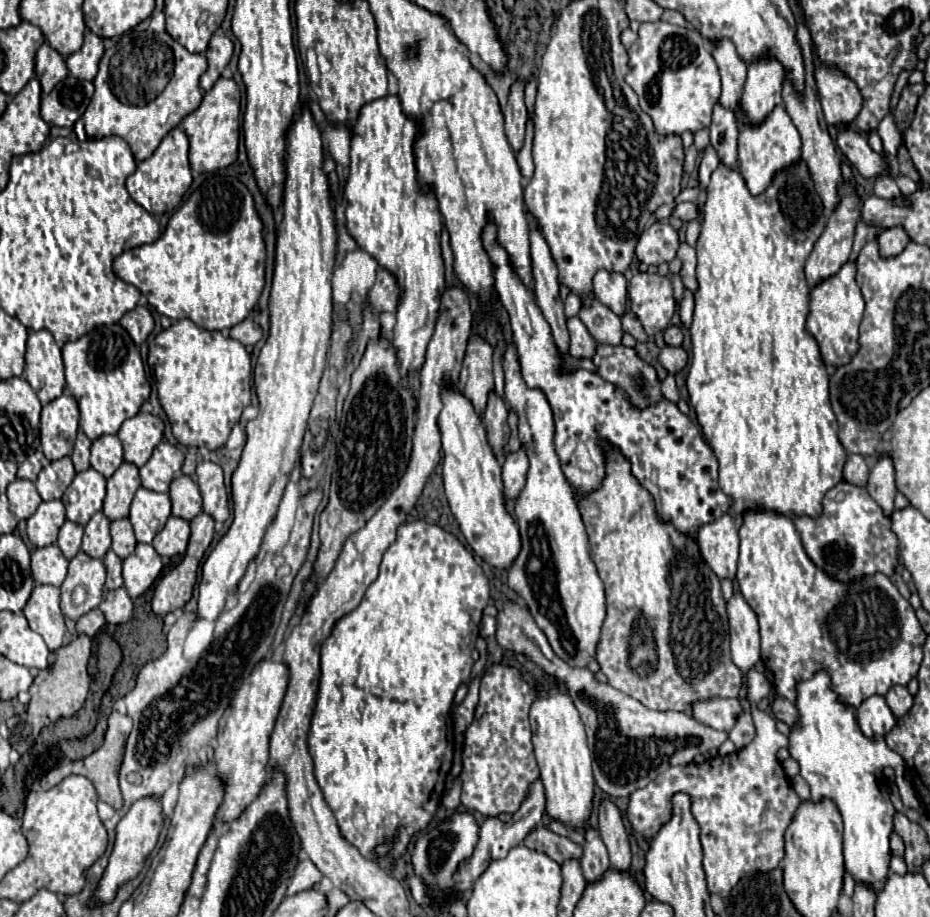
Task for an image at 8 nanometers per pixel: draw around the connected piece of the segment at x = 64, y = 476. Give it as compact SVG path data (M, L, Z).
M59 458L39 472L35 486L43 500L55 500L63 496L73 478L75 478L75 468L71 458Z

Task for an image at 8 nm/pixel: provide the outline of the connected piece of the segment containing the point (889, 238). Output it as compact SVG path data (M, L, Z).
M893 226L885 228L877 240L883 256L897 256L909 244L909 234L903 230L903 226Z

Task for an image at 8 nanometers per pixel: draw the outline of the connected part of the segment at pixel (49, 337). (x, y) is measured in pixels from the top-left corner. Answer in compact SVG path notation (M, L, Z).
M49 330L29 334L23 376L35 390L41 404L47 404L63 394L65 376L61 348L55 344L55 338Z

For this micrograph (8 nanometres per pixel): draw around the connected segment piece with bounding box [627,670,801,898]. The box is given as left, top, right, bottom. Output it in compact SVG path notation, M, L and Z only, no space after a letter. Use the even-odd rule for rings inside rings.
M751 670L747 674L747 688L747 698L751 700L751 714L757 728L755 740L729 756L717 756L705 760L703 764L687 764L665 770L651 784L635 790L627 808L631 826L645 838L653 838L661 824L671 816L669 798L675 792L687 792L693 798L691 812L701 826L701 844L705 852L703 868L707 874L709 892L719 894L721 898L725 898L745 874L753 870L769 872L779 866L785 856L785 828L793 820L793 814L801 802L777 760L777 750L787 746L789 740L775 728L775 718L755 706L771 692L771 684L761 672Z

